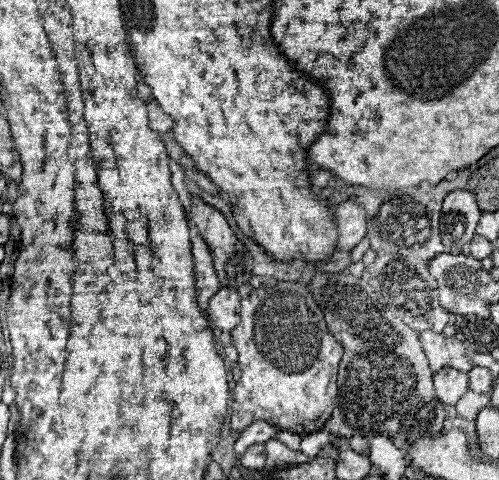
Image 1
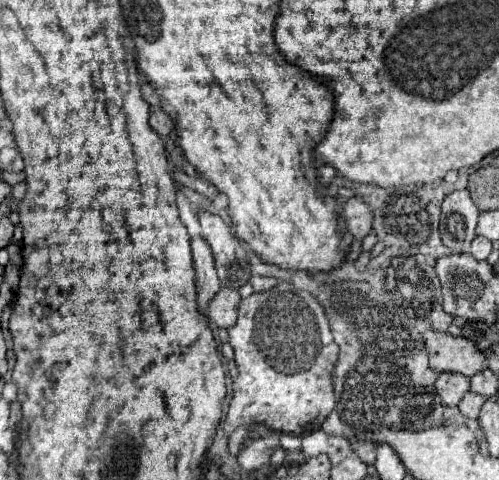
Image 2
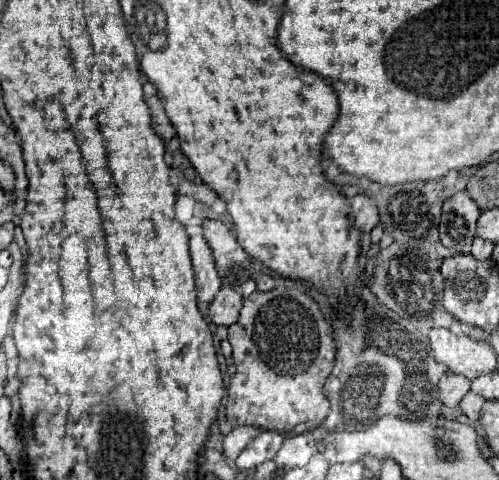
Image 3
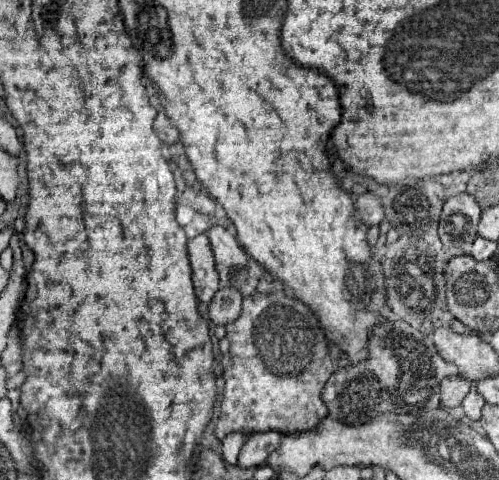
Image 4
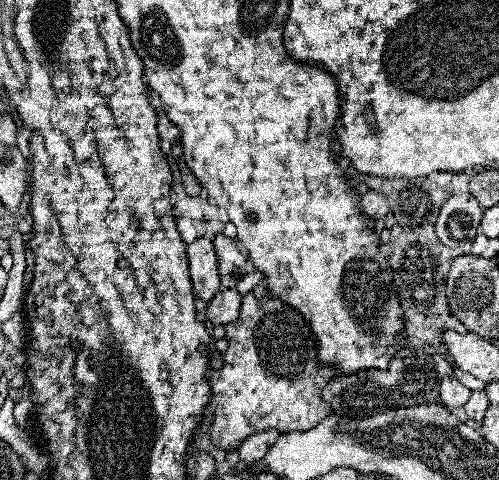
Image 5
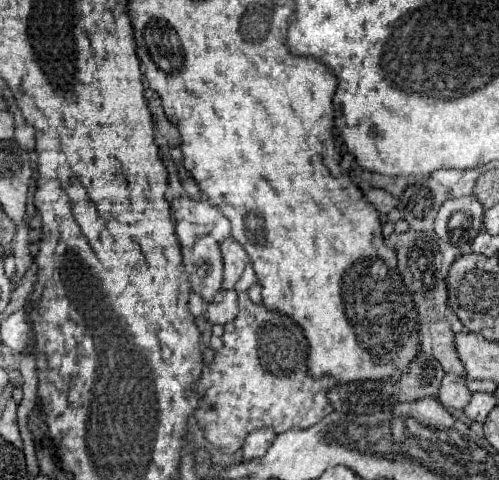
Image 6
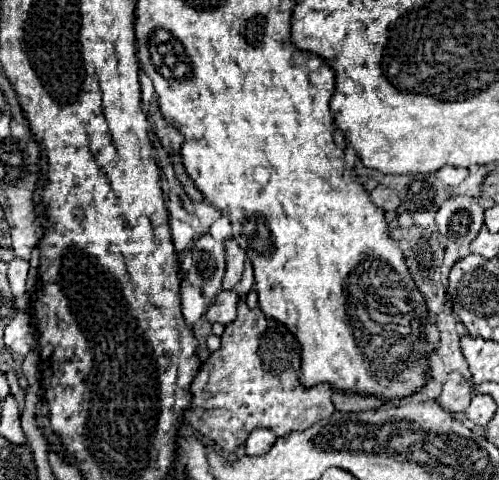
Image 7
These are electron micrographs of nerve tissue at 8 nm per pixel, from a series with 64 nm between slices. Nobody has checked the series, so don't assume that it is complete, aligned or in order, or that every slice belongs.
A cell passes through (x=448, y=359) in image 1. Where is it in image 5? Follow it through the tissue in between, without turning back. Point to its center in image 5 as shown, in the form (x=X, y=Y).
(x=484, y=360)

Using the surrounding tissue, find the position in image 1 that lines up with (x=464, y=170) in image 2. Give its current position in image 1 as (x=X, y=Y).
(x=464, y=170)

